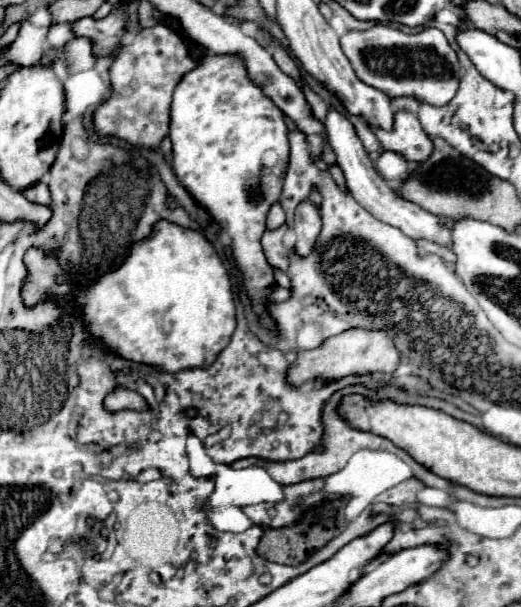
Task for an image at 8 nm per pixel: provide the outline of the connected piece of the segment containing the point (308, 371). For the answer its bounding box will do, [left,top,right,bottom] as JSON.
[287,328,401,386]

